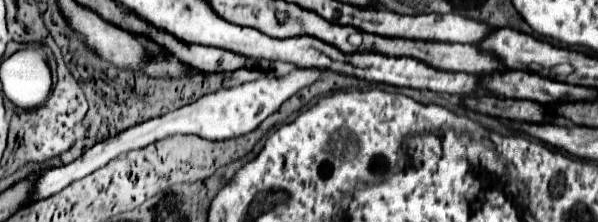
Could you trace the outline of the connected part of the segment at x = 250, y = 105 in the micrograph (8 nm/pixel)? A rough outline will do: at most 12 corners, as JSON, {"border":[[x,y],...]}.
{"border":[[324,70],[220,88],[42,172],[26,206],[164,136],[252,132]]}

